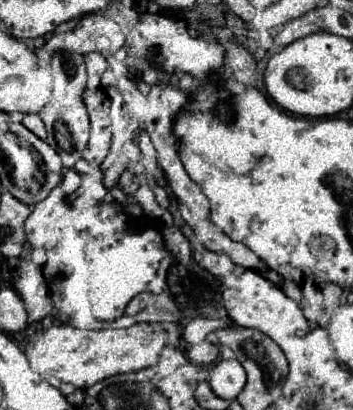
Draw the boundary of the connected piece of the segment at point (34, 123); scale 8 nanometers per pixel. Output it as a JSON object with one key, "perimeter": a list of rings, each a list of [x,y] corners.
{"perimeter":[[[25,115],[23,125],[25,125],[31,133],[35,133],[39,139],[45,139],[45,137],[47,137],[45,125],[43,125],[43,121],[41,121],[41,117],[39,117],[39,115]]]}

